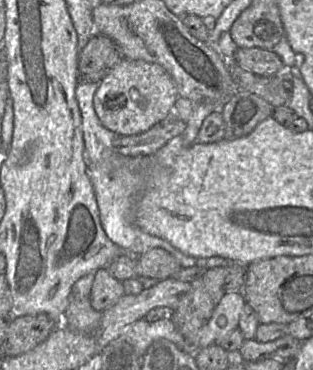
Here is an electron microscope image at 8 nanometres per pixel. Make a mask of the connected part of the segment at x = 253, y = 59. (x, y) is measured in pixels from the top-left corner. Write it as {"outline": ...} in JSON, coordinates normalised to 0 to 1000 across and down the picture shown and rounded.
{"outline":[[[824,127],[760,130],[744,165],[786,192],[827,205],[885,205],[911,189],[898,157],[872,135]]]}

